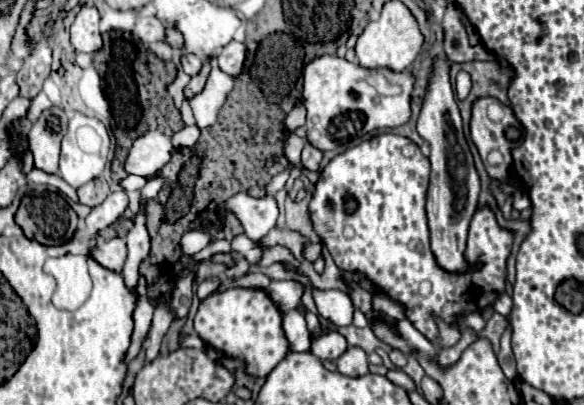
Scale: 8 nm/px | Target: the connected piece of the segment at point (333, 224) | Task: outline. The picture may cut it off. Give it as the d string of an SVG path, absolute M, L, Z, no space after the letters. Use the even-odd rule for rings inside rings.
M383 133L373 137L371 141L363 141L357 147L351 147L339 155L335 155L319 173L319 181L315 183L315 193L309 201L309 217L315 233L321 237L323 245L329 249L335 265L345 273L361 273L365 275L375 289L385 293L389 299L397 301L405 309L405 317L413 323L417 331L421 331L429 341L435 341L439 335L437 321L443 319L447 325L455 325L463 313L481 313L493 301L505 293L507 279L507 257L513 245L513 231L499 227L495 213L489 207L477 207L467 237L467 271L465 273L449 273L439 267L431 247L429 247L429 227L425 219L425 197L429 187L429 171L431 163L421 153L421 149L407 137ZM347 199L357 201L357 209L353 213L345 211ZM429 281L431 291L423 295L419 291L421 283Z

